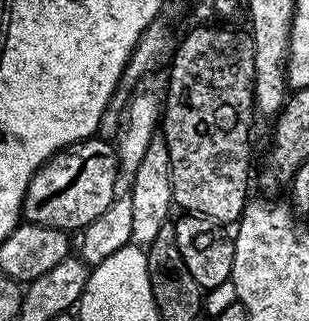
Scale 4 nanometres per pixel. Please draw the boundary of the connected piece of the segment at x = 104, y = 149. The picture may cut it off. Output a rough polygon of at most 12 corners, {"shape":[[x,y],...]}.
{"shape":[[69,144],[28,184],[22,217],[84,231],[118,193],[116,147]]}

